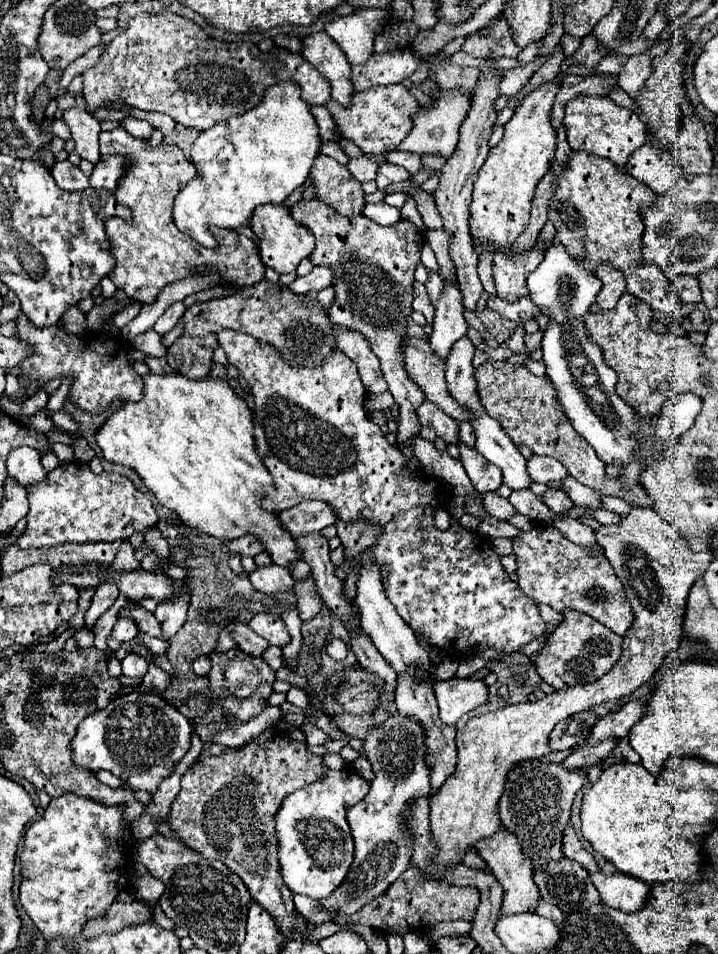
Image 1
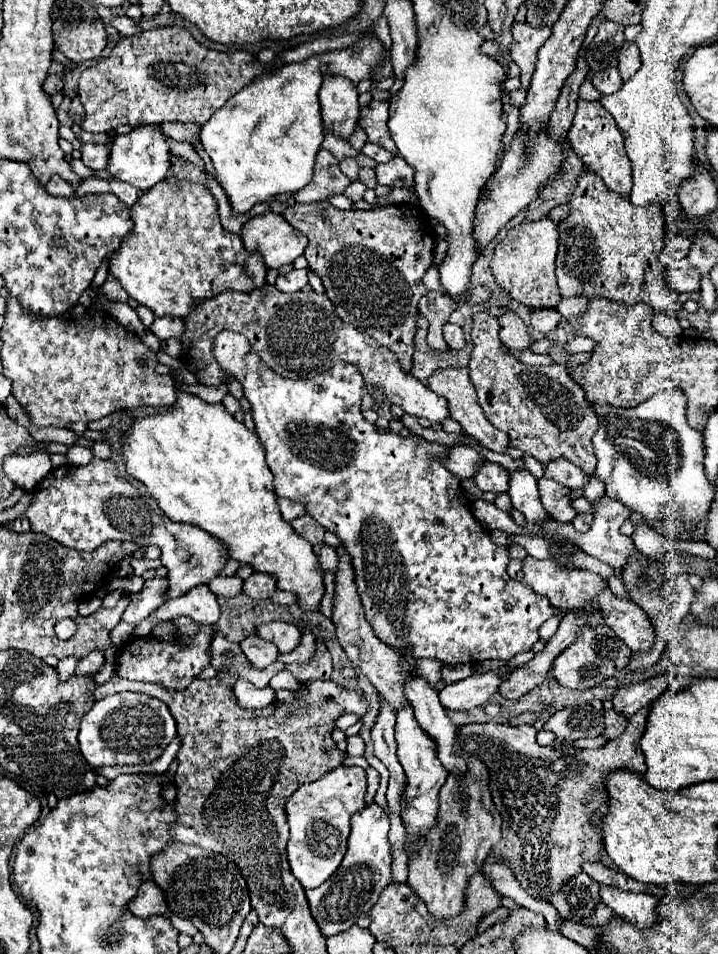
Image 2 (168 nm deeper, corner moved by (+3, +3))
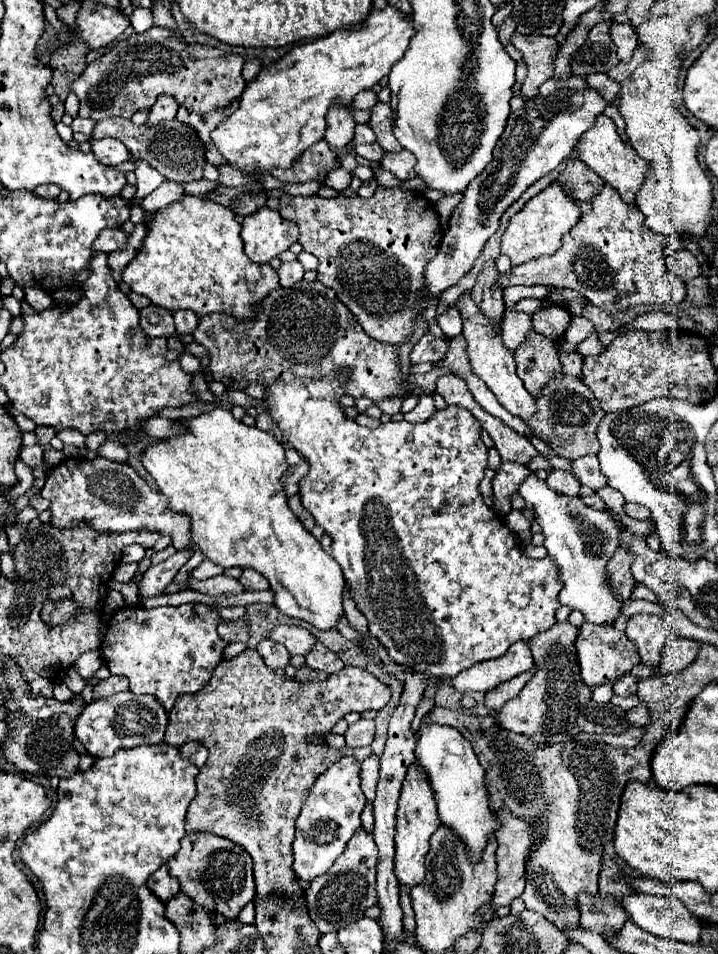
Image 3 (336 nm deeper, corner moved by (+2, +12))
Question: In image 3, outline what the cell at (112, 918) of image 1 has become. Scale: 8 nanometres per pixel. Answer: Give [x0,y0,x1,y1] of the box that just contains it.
[148,866,180,902]

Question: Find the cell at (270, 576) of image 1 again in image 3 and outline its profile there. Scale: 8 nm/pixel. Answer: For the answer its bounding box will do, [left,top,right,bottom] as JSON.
[238,570,270,590]

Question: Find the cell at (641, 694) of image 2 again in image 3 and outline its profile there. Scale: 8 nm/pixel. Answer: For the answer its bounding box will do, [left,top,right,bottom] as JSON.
[654,638,698,676]

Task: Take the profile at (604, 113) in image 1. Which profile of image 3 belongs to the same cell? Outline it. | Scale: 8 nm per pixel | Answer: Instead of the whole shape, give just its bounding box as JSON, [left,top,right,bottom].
[576,114,646,204]

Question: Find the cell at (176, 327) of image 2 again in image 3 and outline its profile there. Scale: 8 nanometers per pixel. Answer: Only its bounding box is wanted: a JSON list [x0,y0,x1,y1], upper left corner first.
[172,310,198,334]

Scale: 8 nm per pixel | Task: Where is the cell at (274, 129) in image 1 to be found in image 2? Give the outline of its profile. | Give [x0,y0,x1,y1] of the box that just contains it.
[201,37,385,213]

